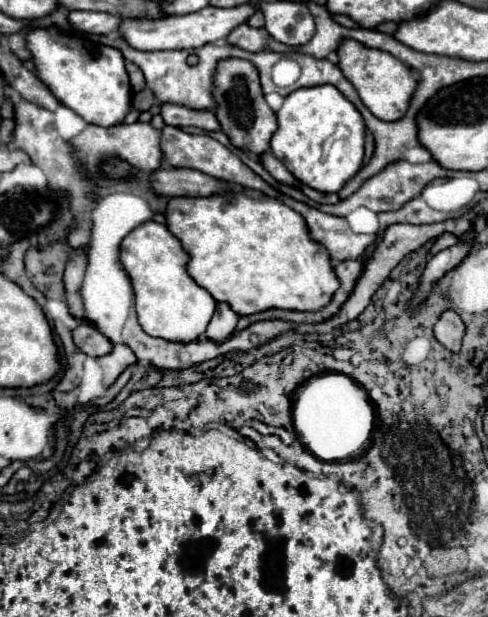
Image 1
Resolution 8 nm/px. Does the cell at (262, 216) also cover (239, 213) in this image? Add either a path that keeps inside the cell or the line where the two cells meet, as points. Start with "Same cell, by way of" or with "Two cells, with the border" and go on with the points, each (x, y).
Same cell, by way of (250, 217)

